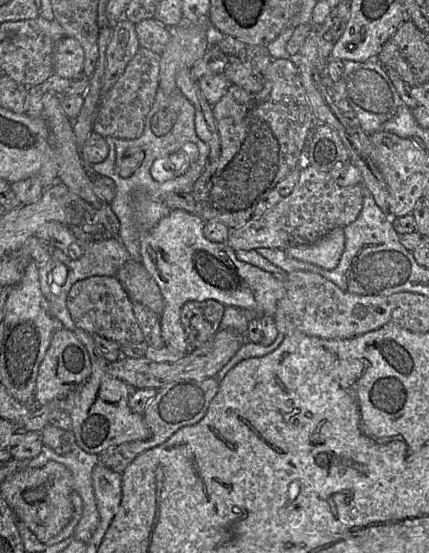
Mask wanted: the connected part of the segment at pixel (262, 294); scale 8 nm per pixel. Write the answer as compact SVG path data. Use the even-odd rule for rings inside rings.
M174 209L139 237L139 261L157 283L164 300L159 321L165 346L185 355L188 345L180 312L187 301L215 300L224 306L251 309L258 315L273 318L278 301L285 293L284 280L238 260L235 250L227 243L208 240L204 226L204 220L198 215Z

